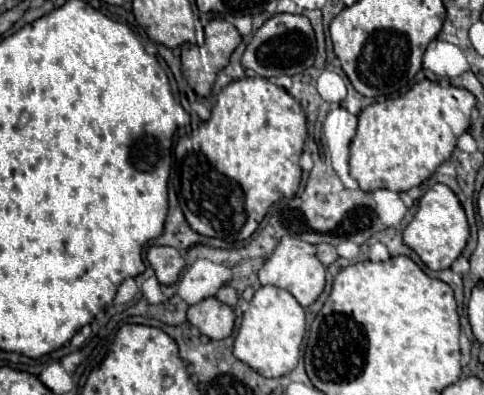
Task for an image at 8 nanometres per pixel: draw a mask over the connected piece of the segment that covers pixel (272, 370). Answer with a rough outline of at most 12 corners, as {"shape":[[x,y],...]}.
{"shape":[[260,287],[234,355],[262,377],[290,373],[306,333],[302,305]]}

